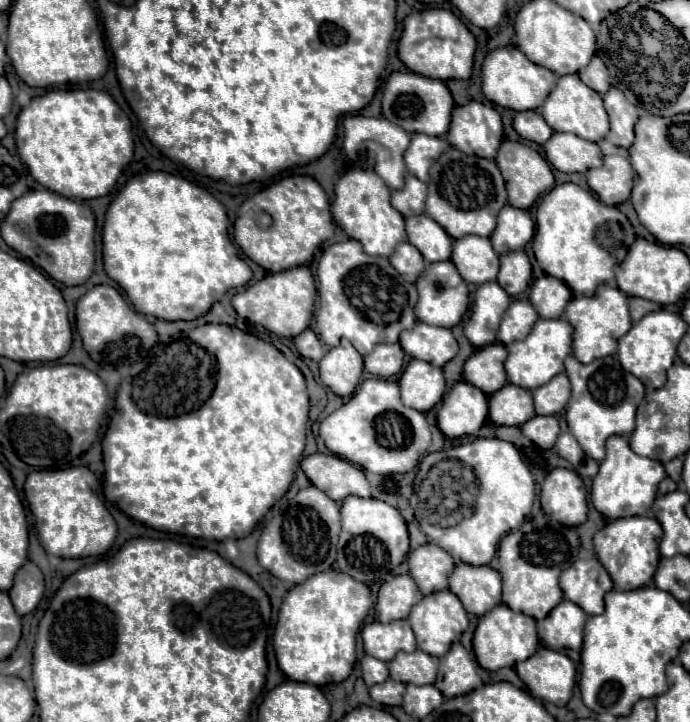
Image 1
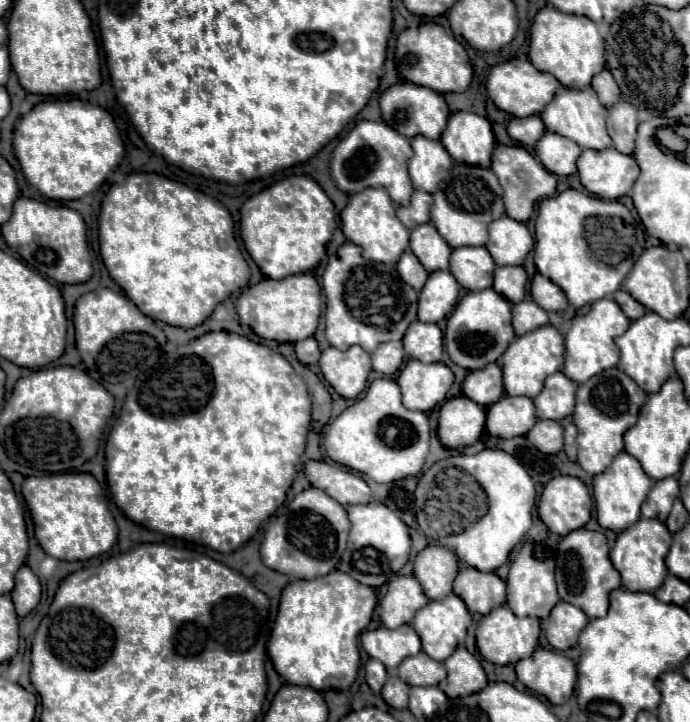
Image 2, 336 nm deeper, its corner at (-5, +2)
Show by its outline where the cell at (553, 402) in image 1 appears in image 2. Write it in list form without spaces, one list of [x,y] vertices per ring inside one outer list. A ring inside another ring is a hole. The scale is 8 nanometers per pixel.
[[[556,372],[546,378],[542,392],[534,398],[538,418],[562,420],[574,410],[574,394],[578,384],[566,374]]]

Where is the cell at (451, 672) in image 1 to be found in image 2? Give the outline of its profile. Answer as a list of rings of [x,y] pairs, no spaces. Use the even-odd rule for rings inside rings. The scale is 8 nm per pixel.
[[[464,646],[456,648],[456,652],[444,660],[444,666],[448,672],[448,684],[444,690],[448,698],[470,696],[474,692],[480,692],[488,684],[482,664]]]

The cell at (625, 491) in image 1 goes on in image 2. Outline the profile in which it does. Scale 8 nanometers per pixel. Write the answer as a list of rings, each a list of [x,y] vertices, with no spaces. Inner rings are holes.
[[[620,452],[602,474],[594,476],[594,502],[596,502],[598,524],[602,528],[620,532],[626,526],[630,526],[630,522],[636,522],[640,518],[640,506],[652,484],[654,480],[644,472],[642,464],[628,452]]]

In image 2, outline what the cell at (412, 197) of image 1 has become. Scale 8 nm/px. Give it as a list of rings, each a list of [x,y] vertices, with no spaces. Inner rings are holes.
[[[414,190],[412,202],[408,206],[398,206],[396,214],[400,222],[412,230],[422,222],[430,222],[430,206],[432,206],[432,194],[424,190]]]

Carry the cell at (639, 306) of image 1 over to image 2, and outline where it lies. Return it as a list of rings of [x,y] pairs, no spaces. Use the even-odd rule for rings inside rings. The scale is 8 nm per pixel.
[[[618,290],[616,294],[614,294],[614,300],[622,306],[622,312],[630,318],[630,320],[638,320],[642,314],[646,314],[646,308],[640,304],[640,302],[636,302],[628,292],[624,292],[624,290]]]

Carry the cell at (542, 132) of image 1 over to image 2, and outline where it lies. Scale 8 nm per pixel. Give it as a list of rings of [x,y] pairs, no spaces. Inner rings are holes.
[[[540,116],[512,118],[508,124],[510,138],[518,140],[524,146],[534,146],[538,142],[538,138],[542,138],[544,132],[546,132],[546,128],[544,128],[544,122],[540,120]]]

